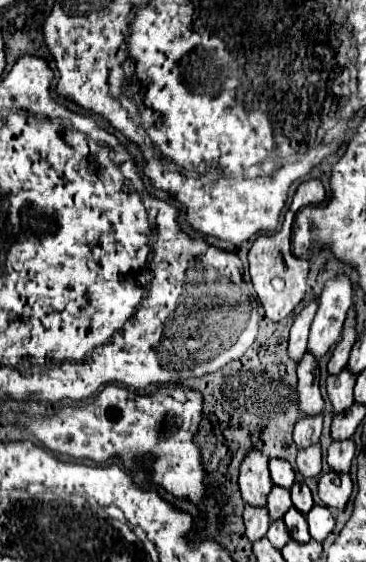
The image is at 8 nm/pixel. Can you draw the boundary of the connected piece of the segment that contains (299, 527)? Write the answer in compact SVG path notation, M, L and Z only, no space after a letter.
M294 507L284 515L284 523L288 527L288 533L294 541L298 543L308 543L310 541L310 533L308 533L308 527L306 527L306 517L296 511Z

